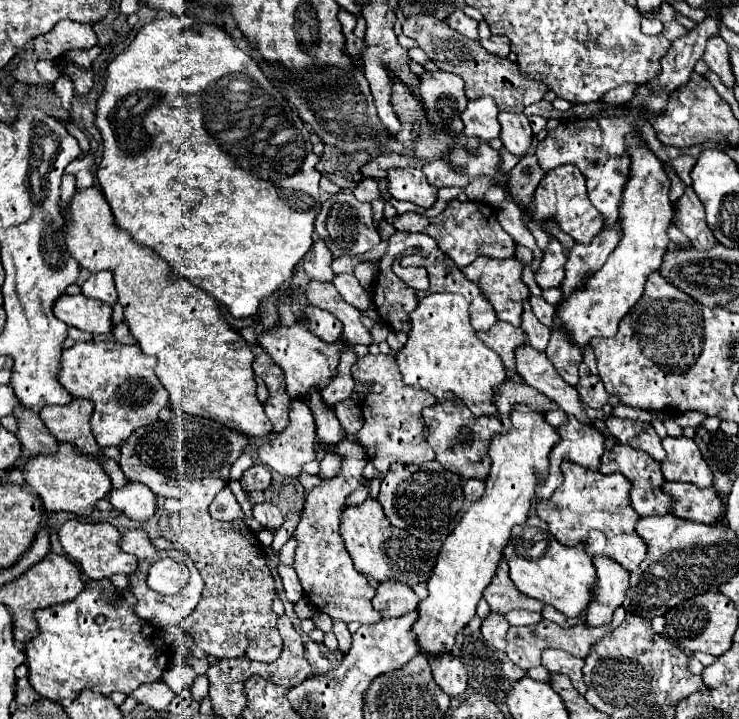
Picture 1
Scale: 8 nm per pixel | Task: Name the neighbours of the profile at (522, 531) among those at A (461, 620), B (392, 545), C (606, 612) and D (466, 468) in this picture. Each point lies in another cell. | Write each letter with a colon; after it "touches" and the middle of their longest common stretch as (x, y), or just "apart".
A: touches (510, 534)
B: apart
C: touches (594, 587)
D: apart

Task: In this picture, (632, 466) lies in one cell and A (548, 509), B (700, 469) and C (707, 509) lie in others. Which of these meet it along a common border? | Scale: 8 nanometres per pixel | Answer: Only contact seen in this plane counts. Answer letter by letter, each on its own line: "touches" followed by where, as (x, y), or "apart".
A: touches (629, 495)
B: touches (662, 473)
C: touches (670, 494)

